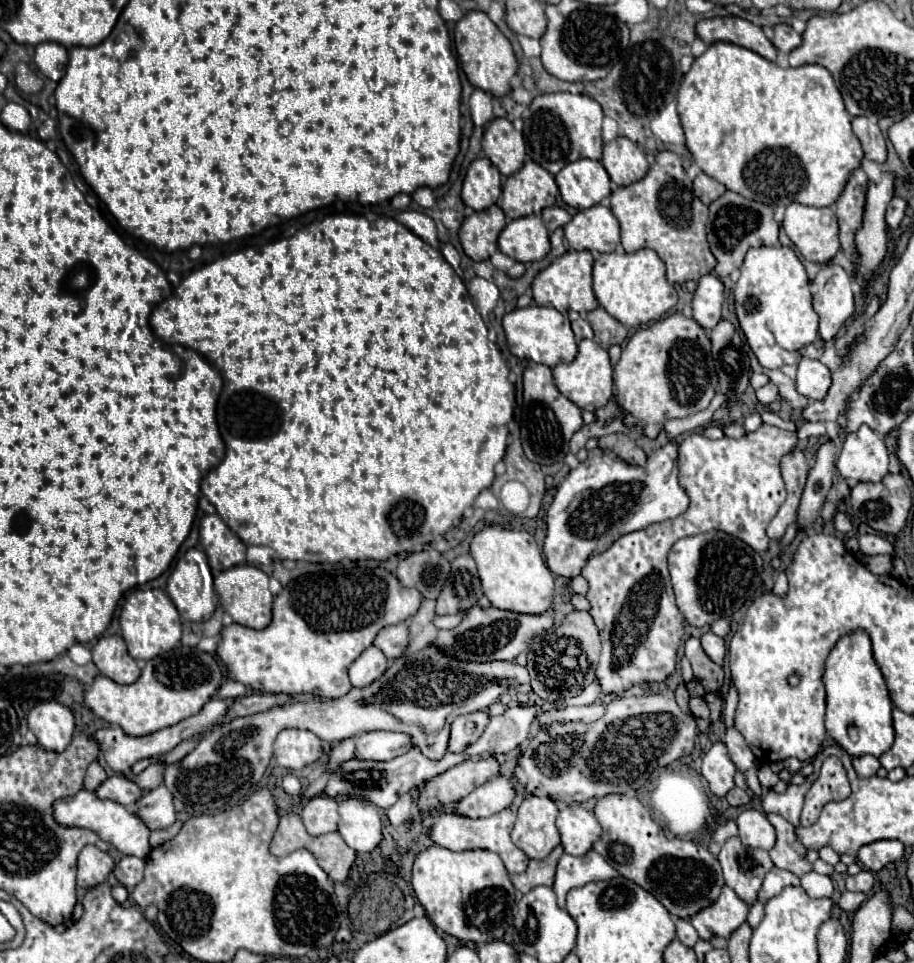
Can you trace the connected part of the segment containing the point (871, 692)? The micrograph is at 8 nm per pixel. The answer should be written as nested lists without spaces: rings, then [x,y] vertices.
[[[865,629],[849,631],[835,643],[825,663],[823,683],[827,691],[827,715],[825,715],[827,733],[849,755],[869,753],[879,757],[881,753],[885,753],[893,745],[895,737],[891,717],[893,703],[889,699],[887,683],[873,659],[871,639]]]

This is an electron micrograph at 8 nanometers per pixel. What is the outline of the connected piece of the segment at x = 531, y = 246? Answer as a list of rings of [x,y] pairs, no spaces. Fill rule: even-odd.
[[[539,215],[509,221],[499,235],[499,251],[519,263],[541,261],[549,251],[549,233]]]

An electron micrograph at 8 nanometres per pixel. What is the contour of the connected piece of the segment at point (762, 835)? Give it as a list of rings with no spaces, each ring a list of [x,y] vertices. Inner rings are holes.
[[[745,809],[737,817],[739,839],[745,845],[771,849],[775,845],[775,827],[767,821],[767,815],[757,809]]]

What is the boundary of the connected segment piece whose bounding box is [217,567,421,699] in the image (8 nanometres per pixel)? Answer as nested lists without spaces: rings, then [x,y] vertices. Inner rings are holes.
[[[337,567],[329,573],[309,573],[293,579],[275,597],[273,621],[269,627],[261,631],[251,631],[249,627],[237,623],[223,627],[221,631],[223,639],[217,647],[217,653],[221,661],[229,667],[231,679],[241,681],[255,691],[285,693],[285,695],[311,693],[325,699],[337,699],[351,689],[347,677],[349,665],[373,643],[375,635],[383,627],[403,623],[411,615],[415,615],[419,603],[421,603],[421,593],[417,589],[407,589],[399,585],[397,577],[385,571],[383,567],[377,569]]]

